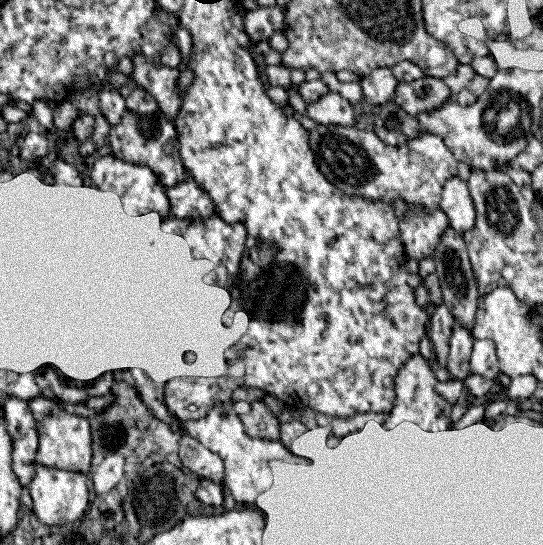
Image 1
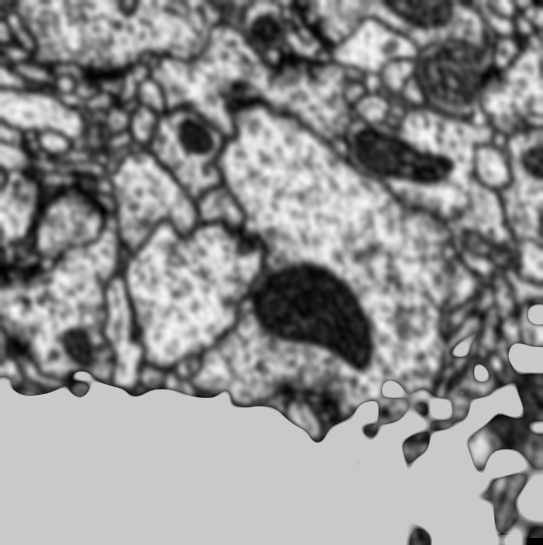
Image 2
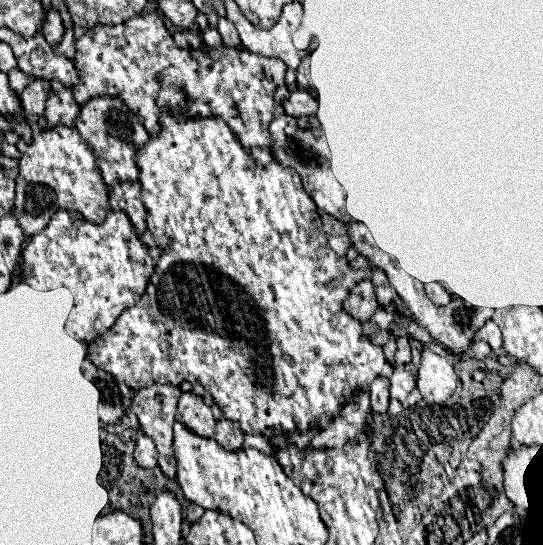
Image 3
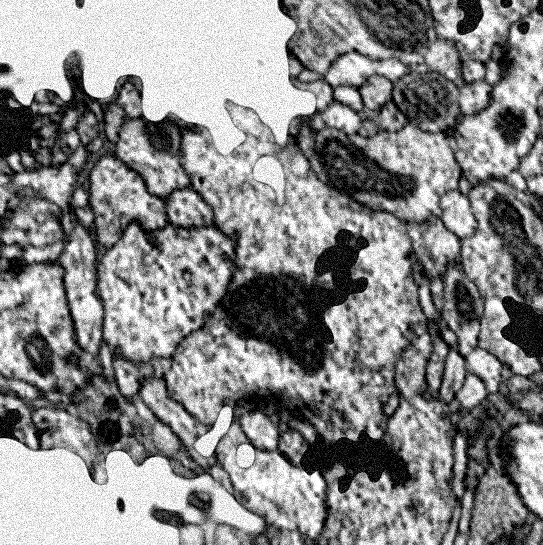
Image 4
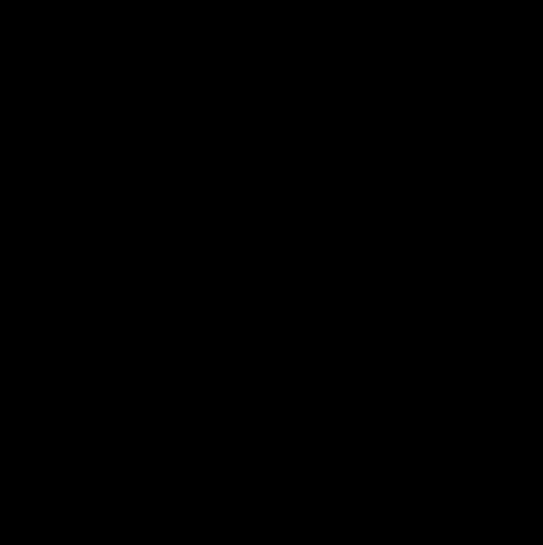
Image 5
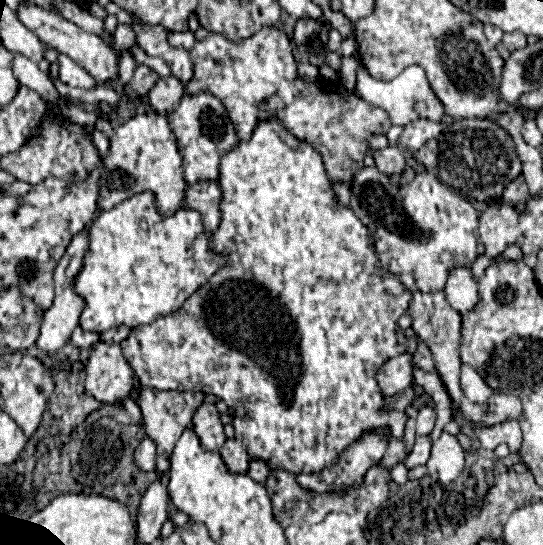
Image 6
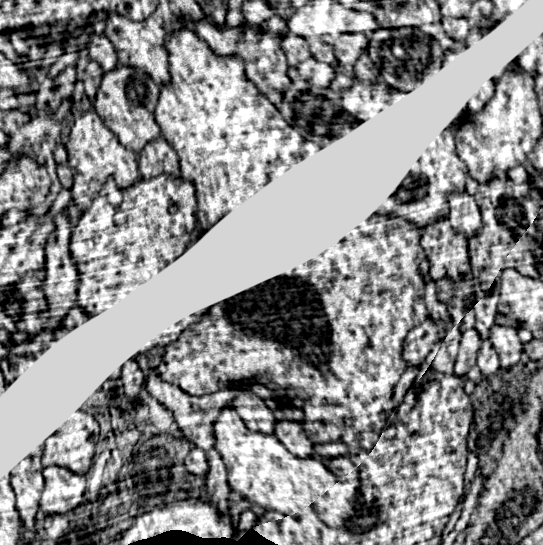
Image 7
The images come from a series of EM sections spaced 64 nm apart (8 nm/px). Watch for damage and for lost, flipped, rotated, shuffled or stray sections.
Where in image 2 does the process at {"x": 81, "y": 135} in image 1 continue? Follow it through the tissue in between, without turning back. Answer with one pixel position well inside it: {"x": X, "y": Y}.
{"x": 119, "y": 121}

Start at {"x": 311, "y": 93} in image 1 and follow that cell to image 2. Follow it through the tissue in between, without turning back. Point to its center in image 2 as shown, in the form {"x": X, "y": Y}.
{"x": 354, "y": 92}

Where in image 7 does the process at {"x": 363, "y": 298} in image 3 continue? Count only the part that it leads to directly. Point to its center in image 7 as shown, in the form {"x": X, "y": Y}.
{"x": 420, "y": 340}

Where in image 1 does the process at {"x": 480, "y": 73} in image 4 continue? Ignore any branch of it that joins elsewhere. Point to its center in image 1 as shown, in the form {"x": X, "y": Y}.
{"x": 461, "y": 78}

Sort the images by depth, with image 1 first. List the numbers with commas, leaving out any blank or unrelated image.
1, 4, 7, 2, 6, 3

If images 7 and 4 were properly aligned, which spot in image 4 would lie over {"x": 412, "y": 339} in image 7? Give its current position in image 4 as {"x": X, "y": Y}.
{"x": 408, "y": 348}

